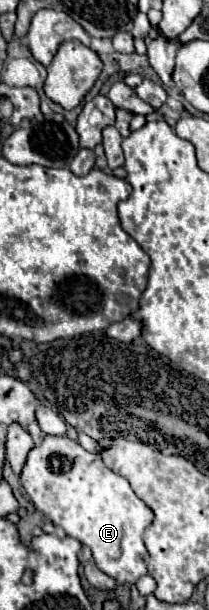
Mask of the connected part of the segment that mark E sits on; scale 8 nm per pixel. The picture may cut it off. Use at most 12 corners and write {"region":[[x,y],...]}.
{"region":[[68,437],[30,449],[20,487],[122,585],[146,575],[154,515]]}

